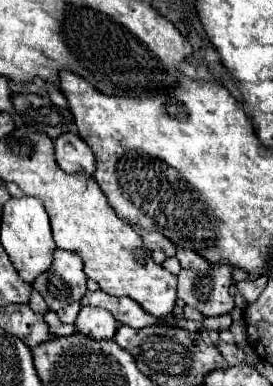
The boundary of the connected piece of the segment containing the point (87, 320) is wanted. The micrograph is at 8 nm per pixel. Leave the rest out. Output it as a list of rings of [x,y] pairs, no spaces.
[[[84,305],[80,309],[74,325],[80,333],[94,339],[112,339],[118,329],[118,323],[110,311],[92,305]]]

